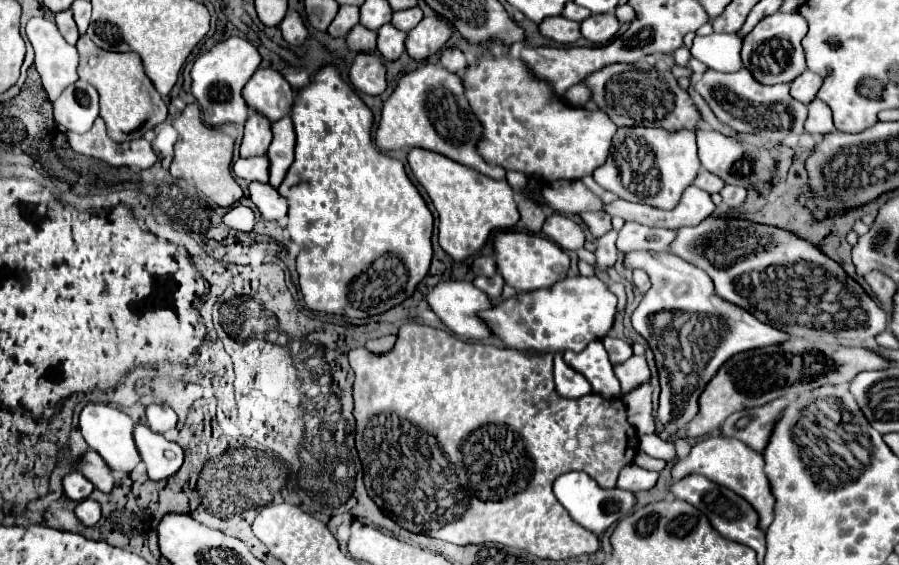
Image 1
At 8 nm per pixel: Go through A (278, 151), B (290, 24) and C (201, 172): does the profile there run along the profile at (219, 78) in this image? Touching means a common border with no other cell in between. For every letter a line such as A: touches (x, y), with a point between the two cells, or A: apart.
A: apart
B: apart
C: touches (209, 125)

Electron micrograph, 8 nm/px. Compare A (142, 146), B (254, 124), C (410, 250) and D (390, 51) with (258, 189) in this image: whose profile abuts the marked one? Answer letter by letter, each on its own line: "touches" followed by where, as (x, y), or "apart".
A: apart
B: apart
C: touches (285, 200)
D: apart

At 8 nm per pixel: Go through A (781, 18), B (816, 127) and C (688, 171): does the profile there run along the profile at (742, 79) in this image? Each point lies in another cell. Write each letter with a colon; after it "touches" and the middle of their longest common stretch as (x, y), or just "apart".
A: touches (760, 80)
B: touches (806, 118)
C: apart

